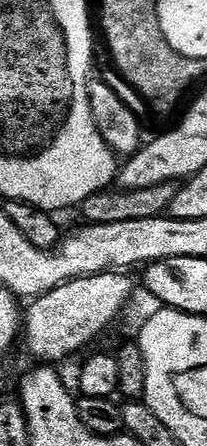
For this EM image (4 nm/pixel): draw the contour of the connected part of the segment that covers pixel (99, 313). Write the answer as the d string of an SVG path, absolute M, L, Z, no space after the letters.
M126 272L94 273L92 277L79 277L76 281L67 281L53 291L34 298L31 305L26 306L25 316L21 321L21 341L27 344L27 349L36 357L39 363L55 363L74 355L78 349L83 349L94 337L99 337L115 321L115 316L127 305L131 297L131 281Z

